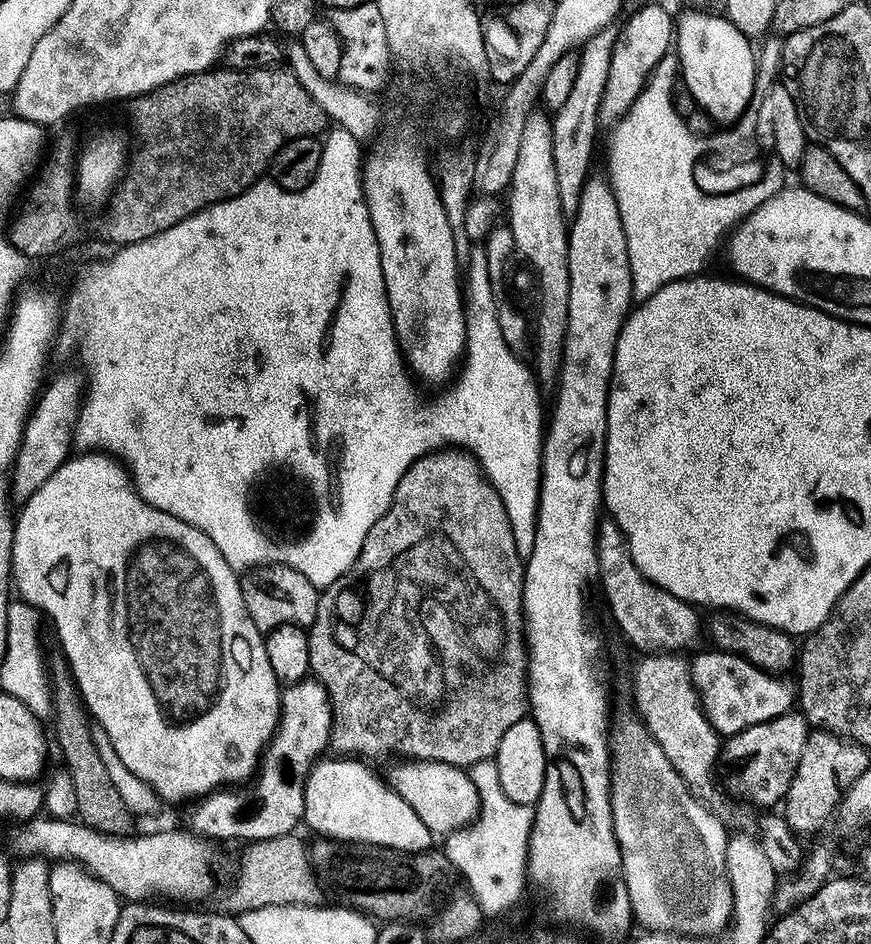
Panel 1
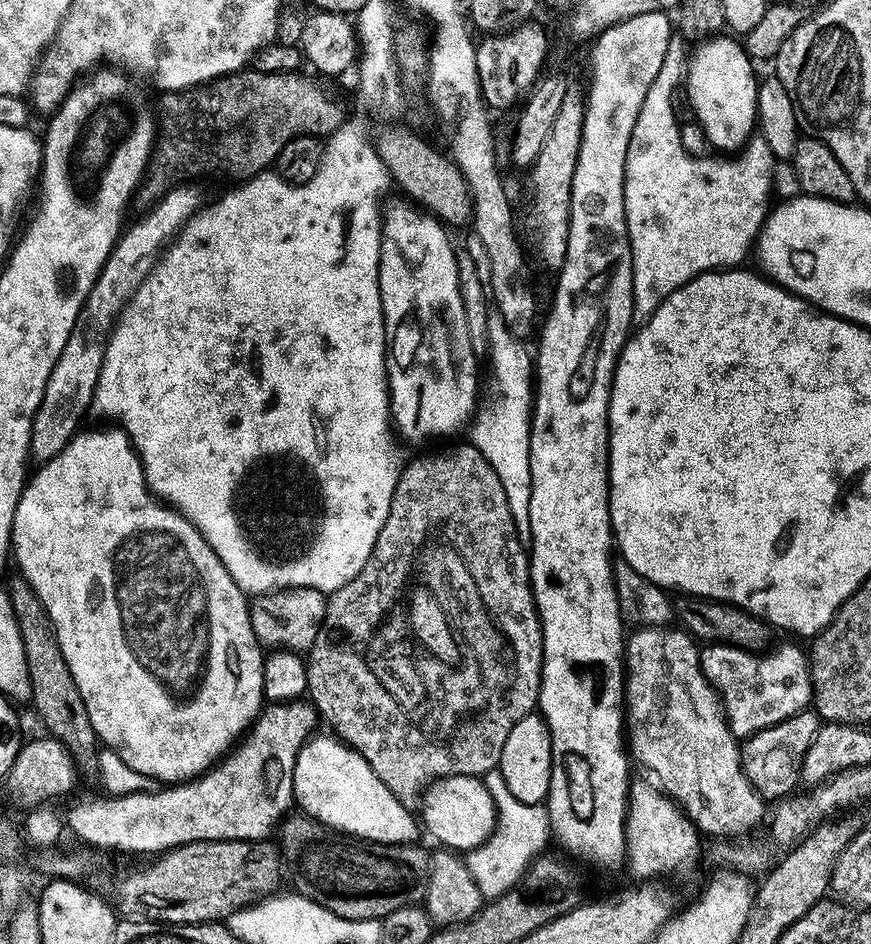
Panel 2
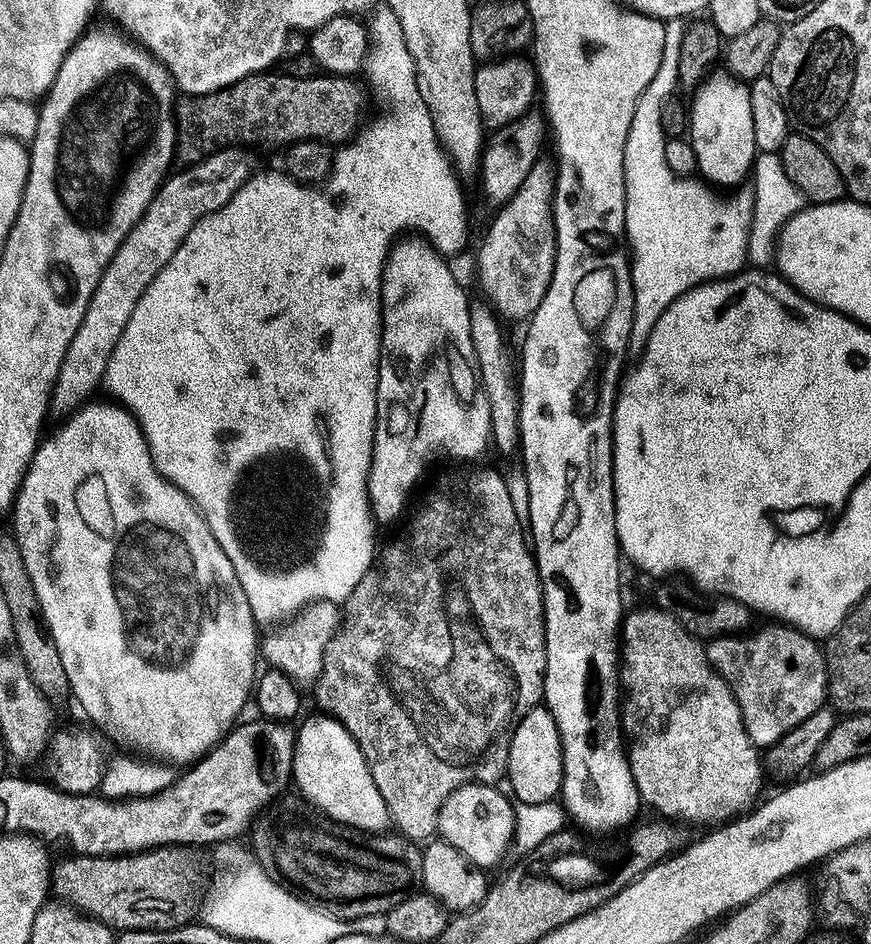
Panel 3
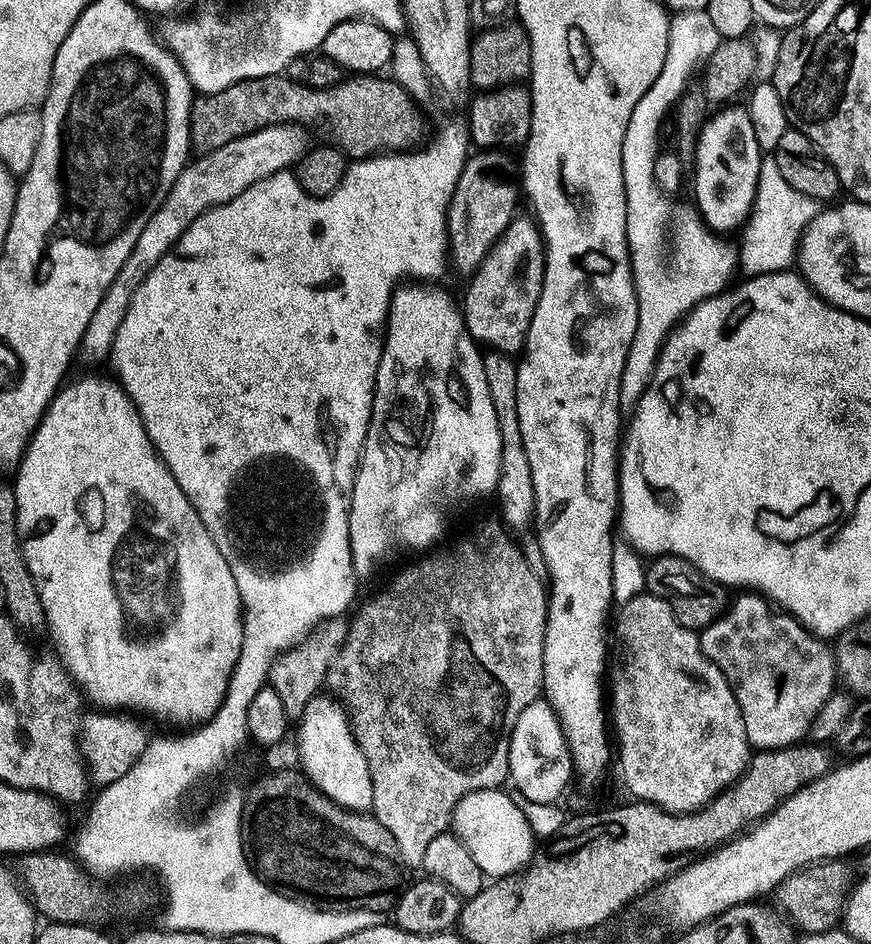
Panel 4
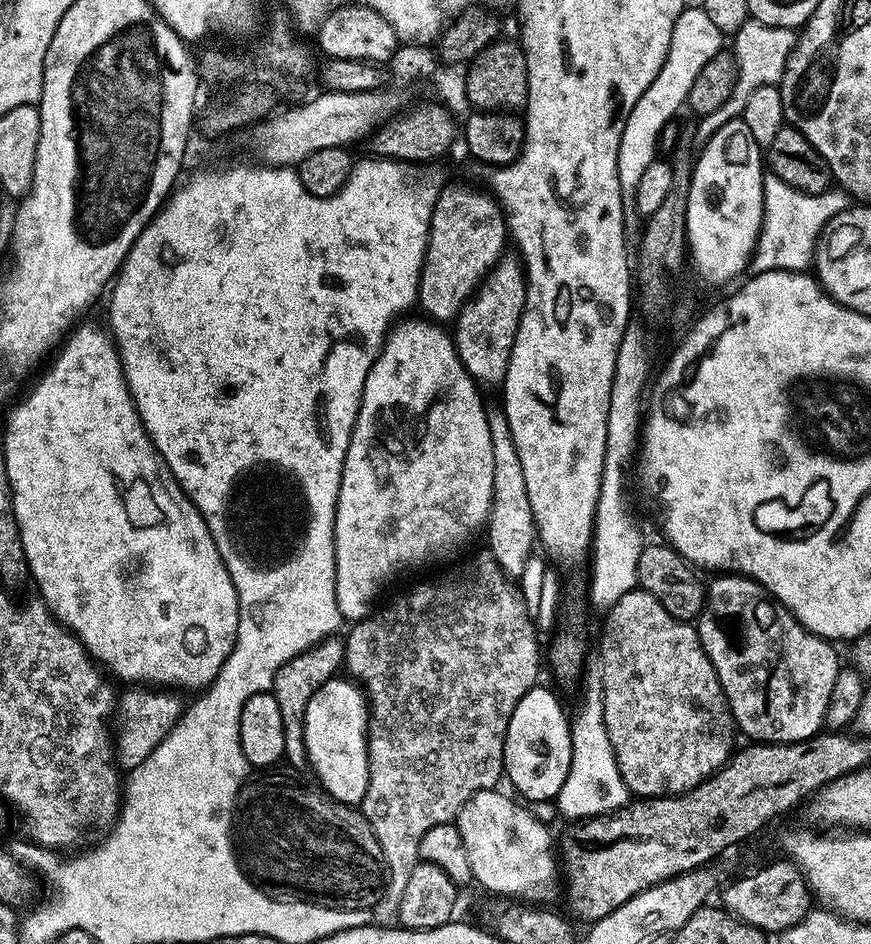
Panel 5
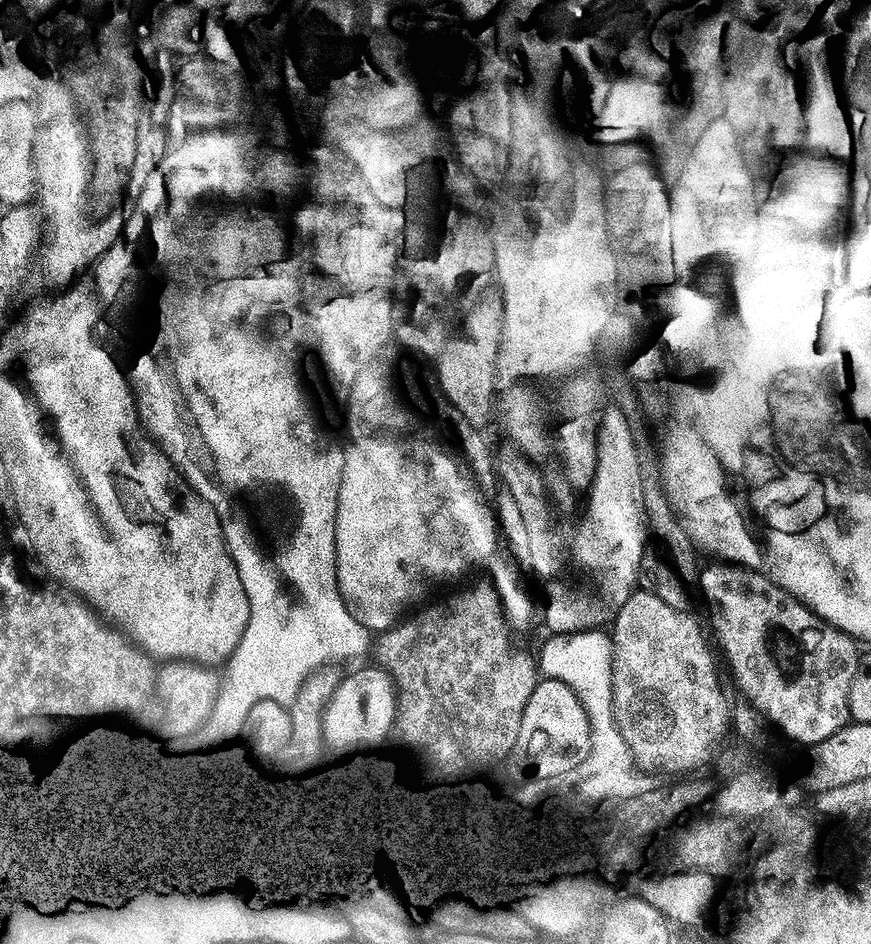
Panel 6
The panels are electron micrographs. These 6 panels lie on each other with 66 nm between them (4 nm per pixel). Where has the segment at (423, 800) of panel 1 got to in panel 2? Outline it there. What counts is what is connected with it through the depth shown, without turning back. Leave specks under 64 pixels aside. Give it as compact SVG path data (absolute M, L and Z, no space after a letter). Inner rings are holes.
M446 776L435 781L435 783L433 783L428 789L430 789L429 792L424 796L424 820L422 816L422 824L423 827L424 824L426 827L428 827L429 834L432 835L438 843L440 843L437 845L443 846L448 850L461 850L460 848L464 848L463 850L471 850L473 848L479 847L485 842L485 840L488 839L489 836L492 835L493 829L496 828L496 803L494 802L494 798L490 794L488 787L484 785L483 779L477 778L475 776Z

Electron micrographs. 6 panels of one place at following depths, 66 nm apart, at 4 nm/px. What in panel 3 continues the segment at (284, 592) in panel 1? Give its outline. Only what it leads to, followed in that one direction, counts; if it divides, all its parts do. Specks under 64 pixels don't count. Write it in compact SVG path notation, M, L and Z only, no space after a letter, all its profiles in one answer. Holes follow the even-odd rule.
M315 600L301 608L299 613L279 627L268 637L262 640L262 656L269 660L271 667L277 672L284 672L297 686L315 685L320 677L324 651L326 646L334 638L334 634L340 628L342 608L339 603L330 600Z

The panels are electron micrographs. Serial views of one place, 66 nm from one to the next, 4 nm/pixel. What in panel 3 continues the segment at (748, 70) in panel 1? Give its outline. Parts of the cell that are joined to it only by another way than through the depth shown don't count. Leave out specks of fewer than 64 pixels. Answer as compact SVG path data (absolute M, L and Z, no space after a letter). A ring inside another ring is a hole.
M712 74L691 97L692 121L688 128L692 131L690 141L696 155L695 167L709 185L721 184L728 189L743 185L749 179L752 165L756 163L758 149L754 142L754 113L750 110L748 90L747 83L732 75Z

